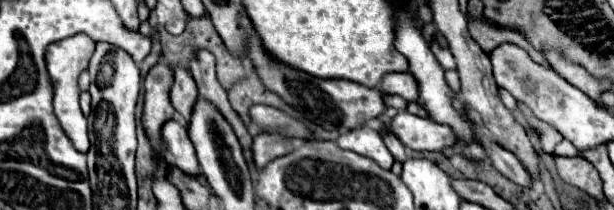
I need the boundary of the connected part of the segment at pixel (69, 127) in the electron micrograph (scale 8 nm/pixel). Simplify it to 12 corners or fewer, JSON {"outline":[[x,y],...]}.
{"outline":[[75,34],[47,46],[53,108],[79,152],[89,150],[79,76],[95,42]]}

